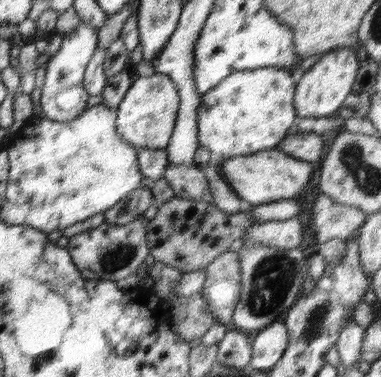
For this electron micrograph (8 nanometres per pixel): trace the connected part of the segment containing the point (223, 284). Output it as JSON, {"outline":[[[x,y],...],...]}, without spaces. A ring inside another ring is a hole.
{"outline":[[[234,251],[215,257],[205,268],[206,280],[200,294],[205,298],[216,323],[230,325],[241,294],[242,270]]]}

